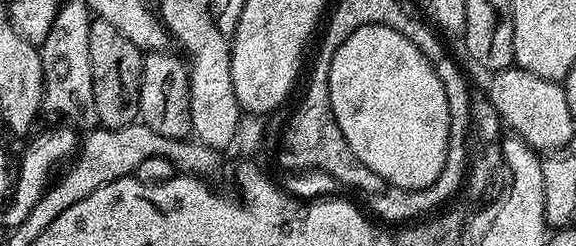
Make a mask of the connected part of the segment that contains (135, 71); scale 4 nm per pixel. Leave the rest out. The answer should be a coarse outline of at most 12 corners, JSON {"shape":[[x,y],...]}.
{"shape":[[111,22],[91,26],[97,123],[139,116],[145,56]]}

